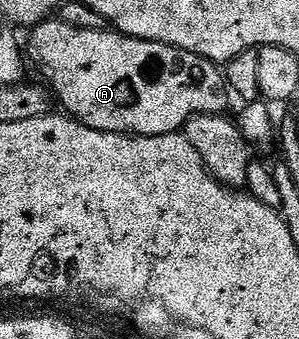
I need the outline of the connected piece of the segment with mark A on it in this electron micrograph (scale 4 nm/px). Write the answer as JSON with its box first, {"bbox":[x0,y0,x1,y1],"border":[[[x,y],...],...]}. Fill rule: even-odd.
{"bbox":[27,20,227,136],"border":[[[60,20],[39,22],[28,34],[27,54],[32,65],[34,62],[41,69],[40,77],[55,95],[60,109],[85,126],[116,134],[163,136],[178,133],[185,122],[198,112],[220,114],[226,109],[221,93],[226,93],[227,83],[218,63],[209,62],[178,46],[128,38],[112,28],[85,30]]]}

